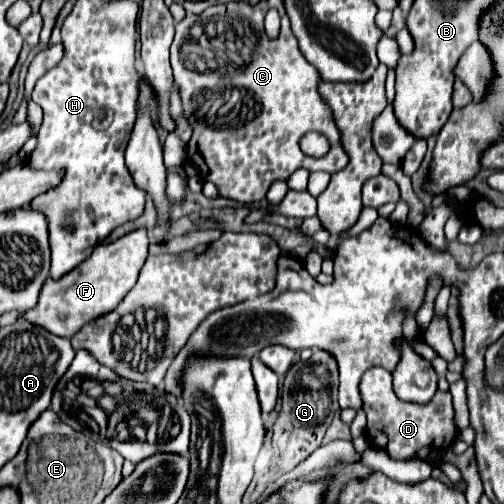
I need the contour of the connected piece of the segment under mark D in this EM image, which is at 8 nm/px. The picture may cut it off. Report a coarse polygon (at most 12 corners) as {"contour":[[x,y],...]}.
{"contour":[[385,368],[361,378],[367,440],[391,458],[445,450],[459,432],[451,392],[399,400]]}

